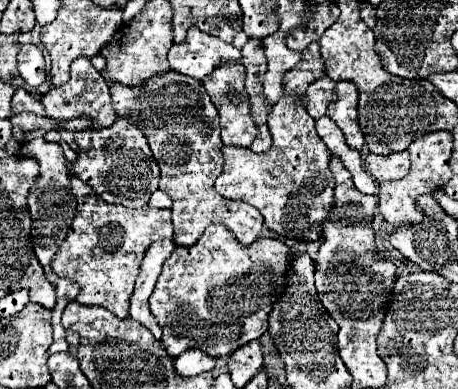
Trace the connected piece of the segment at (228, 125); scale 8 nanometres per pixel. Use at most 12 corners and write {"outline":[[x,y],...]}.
{"outline":[[225,61],[201,83],[219,111],[221,141],[251,147],[241,63]]}

